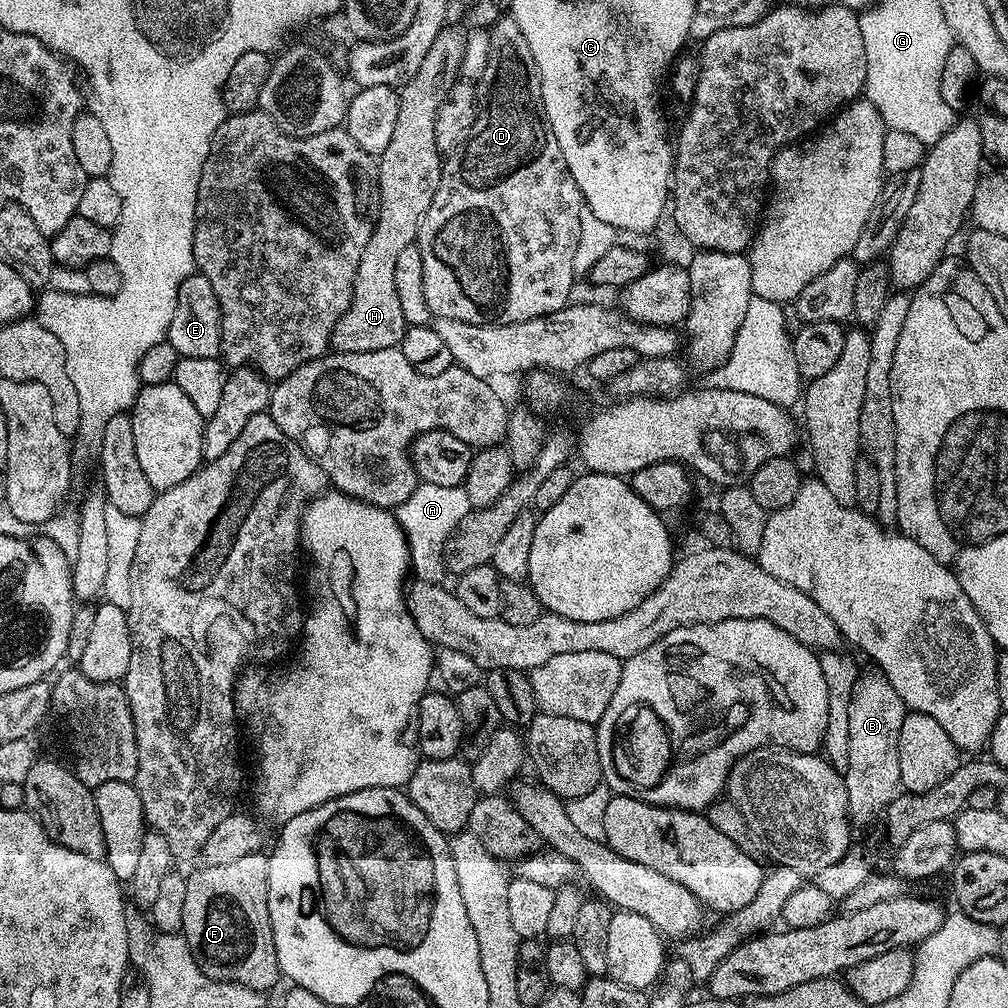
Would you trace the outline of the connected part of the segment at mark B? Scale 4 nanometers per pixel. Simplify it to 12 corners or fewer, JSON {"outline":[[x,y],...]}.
{"outline":[[879,671],[850,698],[848,814],[868,824],[901,791],[906,709]]}

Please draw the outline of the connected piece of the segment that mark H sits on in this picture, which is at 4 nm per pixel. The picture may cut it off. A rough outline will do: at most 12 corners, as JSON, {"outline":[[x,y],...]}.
{"outline":[[434,38],[399,89],[378,158],[376,225],[338,352],[399,346],[394,262],[416,243],[438,190],[438,106],[461,75],[464,40]]}

